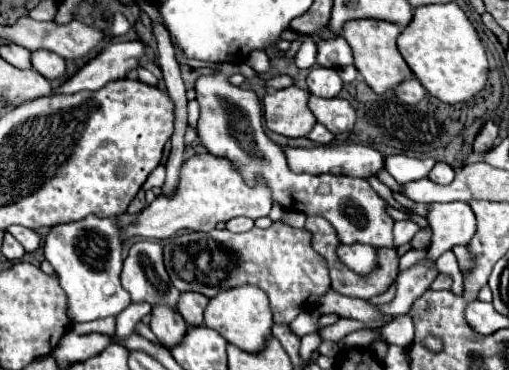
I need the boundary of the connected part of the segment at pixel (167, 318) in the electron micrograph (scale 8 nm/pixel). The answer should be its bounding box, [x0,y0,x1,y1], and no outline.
[150,306,186,350]

